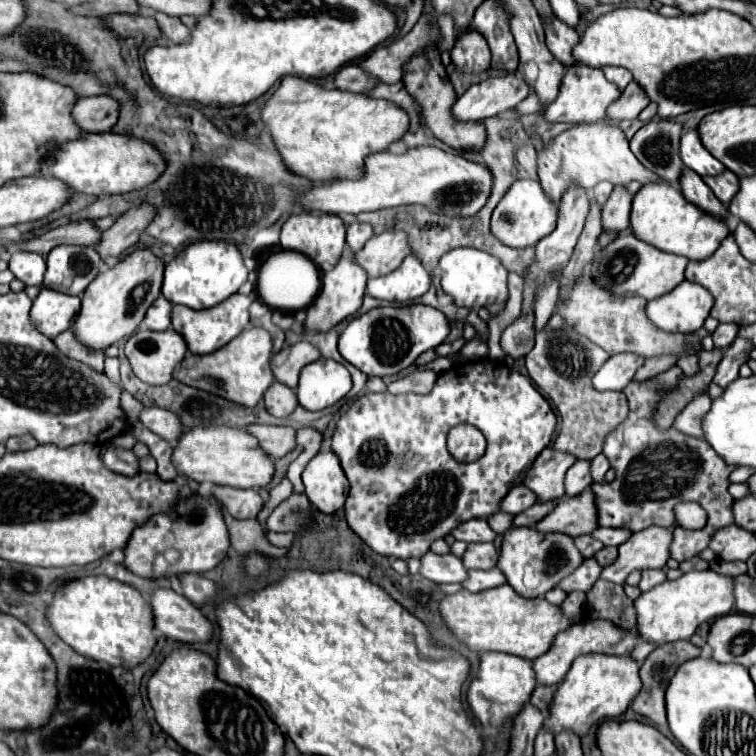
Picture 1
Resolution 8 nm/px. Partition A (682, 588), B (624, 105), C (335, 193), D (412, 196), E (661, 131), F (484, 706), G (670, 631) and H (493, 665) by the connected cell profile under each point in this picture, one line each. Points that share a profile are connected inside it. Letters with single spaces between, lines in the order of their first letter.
A G
B
C D
E
F H

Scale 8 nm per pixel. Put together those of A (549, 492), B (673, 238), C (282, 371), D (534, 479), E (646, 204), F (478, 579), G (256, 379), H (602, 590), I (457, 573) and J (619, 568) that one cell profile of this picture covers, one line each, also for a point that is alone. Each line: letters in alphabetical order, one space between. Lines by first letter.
A D
B E
C
F
G
H
I
J

